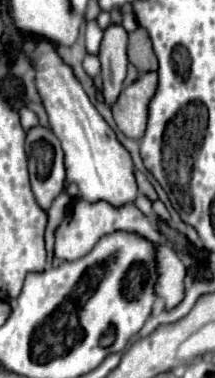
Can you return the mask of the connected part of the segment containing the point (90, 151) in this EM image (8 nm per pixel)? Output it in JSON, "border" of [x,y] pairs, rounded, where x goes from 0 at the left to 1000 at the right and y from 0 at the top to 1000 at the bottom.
{"border":[[[116,103],[107,140],[163,183],[163,225],[228,310],[228,336],[274,362],[302,399],[312,479],[358,484],[367,516],[405,532],[498,532],[516,542],[619,537],[637,521],[637,484],[619,463],[619,426],[600,399],[544,373],[535,347],[460,304],[405,257],[340,177],[312,172],[228,108]]]}

